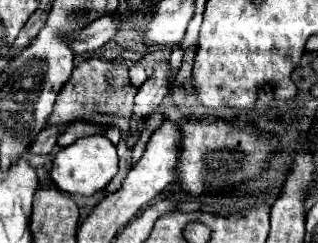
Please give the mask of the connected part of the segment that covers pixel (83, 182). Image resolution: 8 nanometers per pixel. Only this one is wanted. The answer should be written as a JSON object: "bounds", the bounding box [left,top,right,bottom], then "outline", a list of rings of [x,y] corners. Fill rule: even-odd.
{"bounds":[50,135,118,195],"outline":[[[90,135],[90,137],[80,137],[72,145],[62,147],[54,159],[52,159],[52,169],[50,169],[50,179],[54,185],[68,195],[94,195],[102,191],[110,179],[118,171],[118,157],[116,157],[116,147],[106,139],[104,135]]]}

